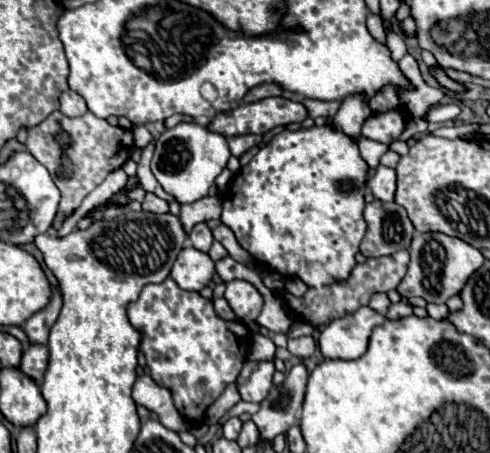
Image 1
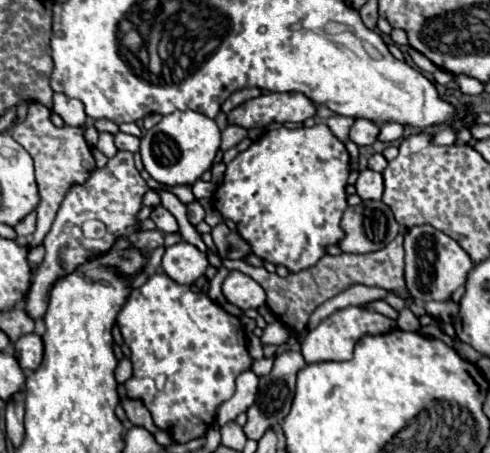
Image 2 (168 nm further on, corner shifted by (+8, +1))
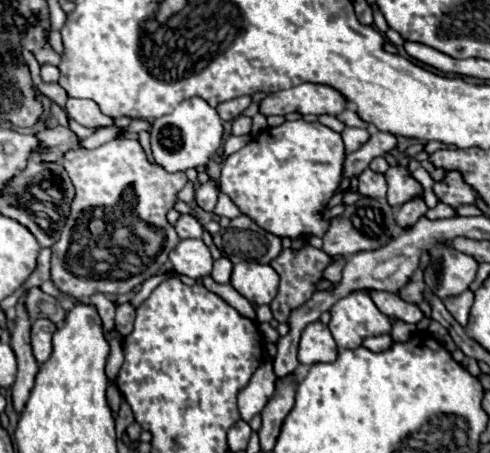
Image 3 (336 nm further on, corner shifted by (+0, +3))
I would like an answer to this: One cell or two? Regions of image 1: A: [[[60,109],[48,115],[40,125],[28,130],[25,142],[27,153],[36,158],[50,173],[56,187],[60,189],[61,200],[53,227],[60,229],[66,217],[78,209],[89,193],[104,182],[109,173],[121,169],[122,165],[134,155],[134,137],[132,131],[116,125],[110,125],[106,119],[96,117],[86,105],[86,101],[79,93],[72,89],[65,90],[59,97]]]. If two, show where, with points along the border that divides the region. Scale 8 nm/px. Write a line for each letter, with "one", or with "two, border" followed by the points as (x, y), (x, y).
A: two, border (88, 110), (79, 116), (73, 117), (59, 111)

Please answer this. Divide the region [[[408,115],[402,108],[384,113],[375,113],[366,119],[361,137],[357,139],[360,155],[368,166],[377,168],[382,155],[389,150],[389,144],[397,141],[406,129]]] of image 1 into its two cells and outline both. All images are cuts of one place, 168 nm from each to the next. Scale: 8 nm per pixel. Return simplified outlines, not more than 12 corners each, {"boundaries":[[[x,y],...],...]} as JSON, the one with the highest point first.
{"boundaries":[[[402,108],[372,114],[361,136],[391,144],[406,129]],[[363,136],[357,139],[360,155],[371,168],[377,168],[389,143]]]}

